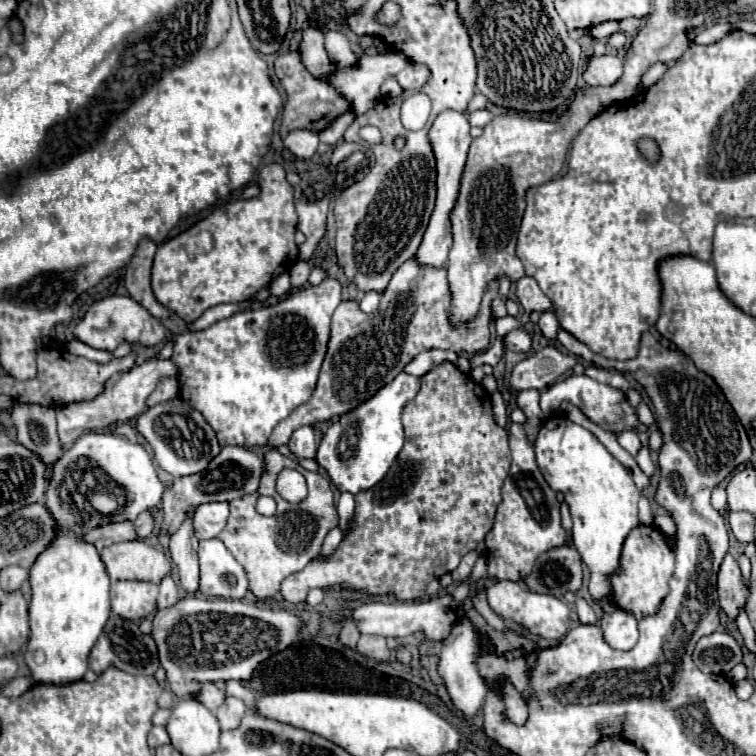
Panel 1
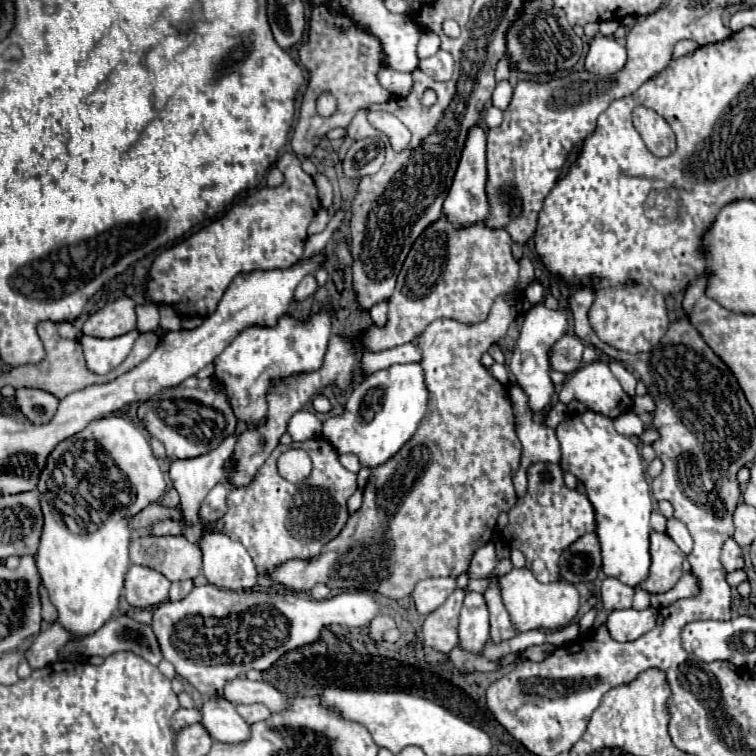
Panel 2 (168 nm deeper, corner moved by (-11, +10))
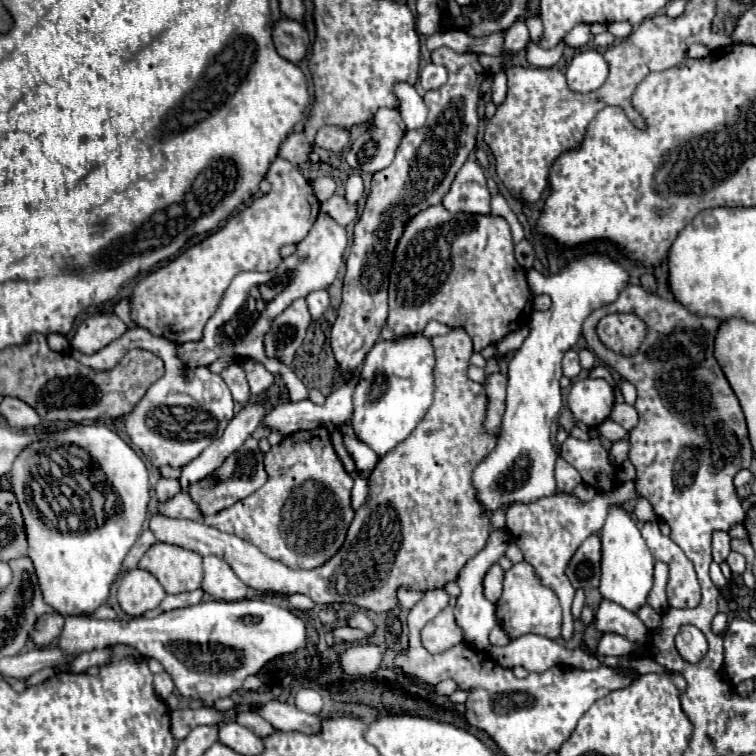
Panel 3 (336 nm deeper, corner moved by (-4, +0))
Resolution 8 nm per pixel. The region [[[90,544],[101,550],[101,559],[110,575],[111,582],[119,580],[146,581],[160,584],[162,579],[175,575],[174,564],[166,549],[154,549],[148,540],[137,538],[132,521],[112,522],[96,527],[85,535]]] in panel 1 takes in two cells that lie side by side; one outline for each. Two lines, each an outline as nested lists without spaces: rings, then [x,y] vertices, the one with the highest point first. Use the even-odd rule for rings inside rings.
[[[132,521],[112,522],[96,527],[85,535],[90,544],[99,550],[115,545],[115,543],[135,541],[137,532]]]
[[[137,538],[101,550],[101,559],[111,582],[137,580],[160,584],[162,579],[175,575],[174,564],[166,549],[154,549],[148,542]]]

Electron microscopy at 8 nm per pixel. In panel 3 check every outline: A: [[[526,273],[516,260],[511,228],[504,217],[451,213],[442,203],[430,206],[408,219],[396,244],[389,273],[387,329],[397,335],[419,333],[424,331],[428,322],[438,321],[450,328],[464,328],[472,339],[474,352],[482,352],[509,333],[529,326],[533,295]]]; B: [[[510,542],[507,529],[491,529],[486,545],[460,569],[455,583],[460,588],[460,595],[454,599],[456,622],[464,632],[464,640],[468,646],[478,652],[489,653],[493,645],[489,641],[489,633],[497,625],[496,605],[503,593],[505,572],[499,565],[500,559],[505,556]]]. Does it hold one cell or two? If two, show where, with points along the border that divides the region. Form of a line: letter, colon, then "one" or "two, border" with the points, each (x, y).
A: one
B: two, border (498, 564), (495, 563), (485, 573), (482, 581), (483, 594), (494, 603)

